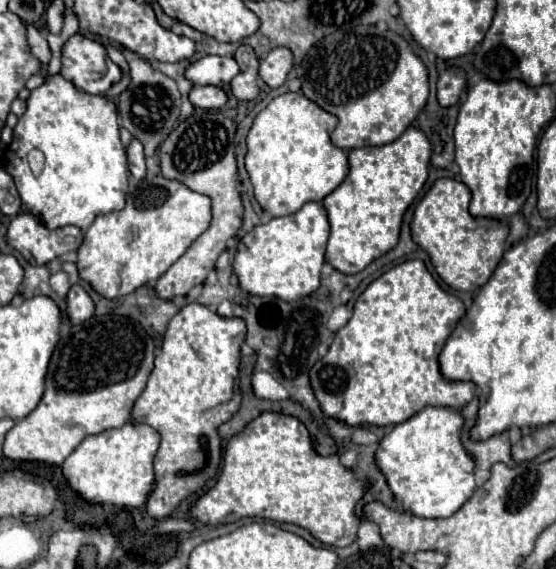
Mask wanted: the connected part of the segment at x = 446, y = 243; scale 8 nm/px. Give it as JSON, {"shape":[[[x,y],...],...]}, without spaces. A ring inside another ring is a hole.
{"shape":[[[439,178],[417,204],[411,234],[429,252],[437,274],[455,290],[477,292],[495,272],[503,254],[509,226],[495,218],[475,218],[469,214],[471,190],[457,178]]]}

